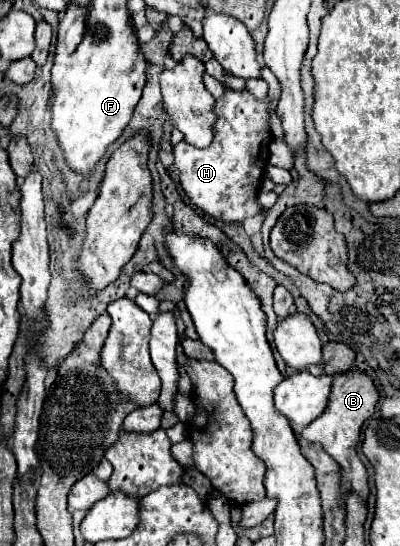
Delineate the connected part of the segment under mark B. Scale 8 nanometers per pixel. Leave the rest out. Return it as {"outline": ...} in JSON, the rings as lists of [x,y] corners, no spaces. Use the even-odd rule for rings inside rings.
{"outline":[[[353,367],[353,369],[333,377],[333,391],[331,391],[331,399],[329,399],[325,413],[301,431],[301,435],[307,441],[321,443],[323,449],[341,465],[341,487],[345,491],[345,495],[349,491],[355,491],[363,499],[367,499],[367,495],[369,495],[367,469],[365,469],[363,461],[357,457],[357,445],[361,441],[361,427],[375,413],[377,401],[379,401],[379,391],[377,391],[373,379],[365,371],[359,371]]]}

